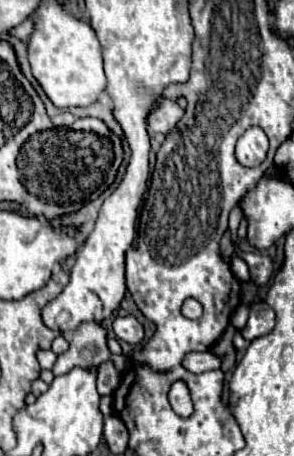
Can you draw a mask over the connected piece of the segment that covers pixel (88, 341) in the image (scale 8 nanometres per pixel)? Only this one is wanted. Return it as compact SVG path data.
M81 324L71 338L71 346L67 352L59 354L53 374L61 376L67 374L71 368L97 368L101 362L113 360L119 374L123 374L129 366L127 356L113 356L107 348L107 330L101 324Z

